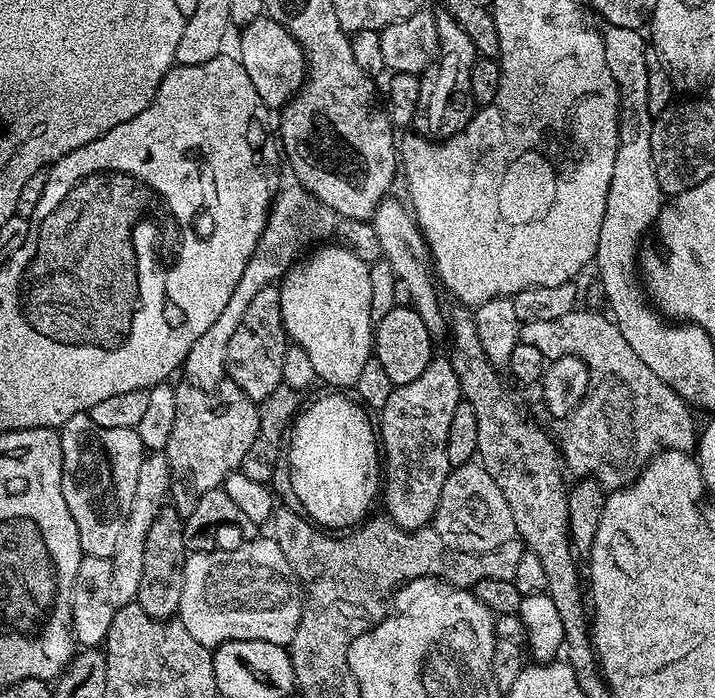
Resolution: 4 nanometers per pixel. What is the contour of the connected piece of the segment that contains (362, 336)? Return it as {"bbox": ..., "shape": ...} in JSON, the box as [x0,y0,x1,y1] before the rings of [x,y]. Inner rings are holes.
{"bbox":[278,246,374,390],"shape":[[[328,246],[317,247],[315,250],[309,251],[303,258],[297,260],[279,281],[278,287],[280,290],[280,305],[282,306],[282,322],[284,323],[284,329],[286,330],[289,341],[299,346],[302,350],[306,350],[306,355],[310,358],[310,363],[314,365],[317,377],[319,377],[323,383],[325,380],[326,383],[333,384],[333,386],[331,386],[333,389],[348,390],[358,382],[358,374],[362,371],[362,366],[366,366],[366,362],[373,359],[374,356],[374,322],[370,318],[369,265],[364,264],[362,258],[354,258],[354,254],[350,254],[350,250],[339,246],[333,246],[333,248],[324,247]]]}

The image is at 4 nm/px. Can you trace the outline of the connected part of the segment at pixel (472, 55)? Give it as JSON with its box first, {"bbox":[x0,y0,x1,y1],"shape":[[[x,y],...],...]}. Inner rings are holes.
{"bbox":[414,10,478,142],"shape":[[[447,10],[437,11],[435,17],[440,55],[427,77],[429,80],[425,79],[421,83],[414,128],[419,135],[439,142],[449,136],[458,135],[472,121],[477,111],[478,105],[470,90],[470,70],[478,59],[478,53],[466,30],[462,30],[462,26],[454,22]]]}

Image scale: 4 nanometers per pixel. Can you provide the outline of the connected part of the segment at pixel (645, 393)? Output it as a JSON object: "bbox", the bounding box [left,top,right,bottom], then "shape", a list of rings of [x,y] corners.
{"bbox":[520,310,698,490],"shape":[[[573,310],[549,321],[521,323],[520,343],[534,346],[548,362],[567,356],[582,358],[582,362],[586,362],[588,389],[582,402],[567,417],[564,441],[561,439],[558,444],[562,464],[571,475],[573,472],[573,477],[597,480],[606,490],[627,488],[648,467],[656,453],[691,453],[698,444],[698,424],[696,428],[692,421],[693,409],[684,403],[677,392],[670,390],[670,386],[666,386],[666,382],[662,382],[662,378],[658,378],[658,374],[654,374],[654,370],[650,370],[650,366],[646,366],[646,362],[638,358],[638,354],[634,354],[630,342],[622,338],[622,330],[615,320],[603,311],[580,311]]]}

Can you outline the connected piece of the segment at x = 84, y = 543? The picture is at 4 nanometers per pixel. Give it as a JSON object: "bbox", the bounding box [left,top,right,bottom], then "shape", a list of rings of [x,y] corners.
{"bbox":[59,412,146,558],"shape":[[[86,412],[74,414],[74,418],[70,418],[59,429],[59,434],[64,467],[62,498],[66,498],[70,518],[74,518],[74,526],[78,526],[81,553],[94,558],[111,558],[118,546],[118,538],[124,533],[124,527],[130,518],[130,510],[134,506],[134,490],[138,490],[138,470],[142,470],[142,462],[146,455],[142,438],[138,438],[134,428],[106,430],[106,426],[98,426],[98,422],[94,422]]]}

